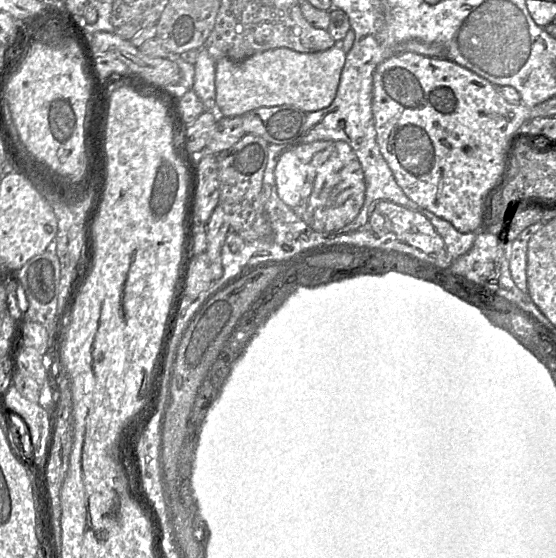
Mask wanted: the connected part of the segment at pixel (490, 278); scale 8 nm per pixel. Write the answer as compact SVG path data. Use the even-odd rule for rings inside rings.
M481 229L476 233L470 250L458 257L448 268L454 273L485 285L529 312L531 310L535 311L539 307L533 302L528 293L518 288L511 276L511 244L512 242L503 241L497 235Z

